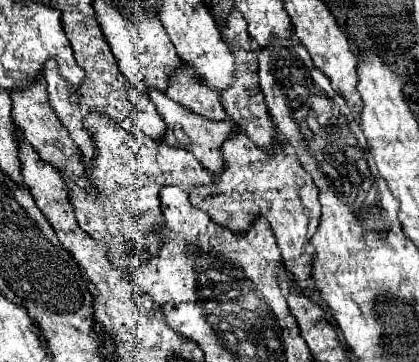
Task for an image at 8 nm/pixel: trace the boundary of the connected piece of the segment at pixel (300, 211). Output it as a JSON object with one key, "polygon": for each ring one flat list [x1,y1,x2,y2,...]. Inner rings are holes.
{"polygon":[[245,134,231,136,231,140,223,144,225,170,215,176,213,186,193,188,189,200,195,208,209,214,213,222,229,228,233,234,245,234,257,216,267,218,277,234,277,244,281,246,287,270,303,290,311,290,311,262,315,258,311,236,317,232,321,218,317,186,313,186,311,176,297,162,289,144,275,146,273,150,275,154,267,156,267,152,257,148],[205,190,213,190,213,194,205,194]]}

